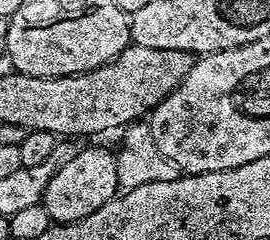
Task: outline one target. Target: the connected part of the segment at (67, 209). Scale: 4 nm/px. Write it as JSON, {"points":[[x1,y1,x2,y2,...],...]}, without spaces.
{"points":[[88,146,78,151,61,170,53,173,51,182,44,190,42,203,53,223,80,222,117,197,119,190,115,153,111,149,103,150,100,146]]}

